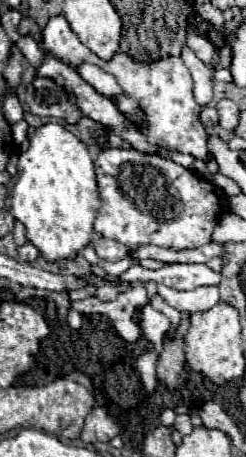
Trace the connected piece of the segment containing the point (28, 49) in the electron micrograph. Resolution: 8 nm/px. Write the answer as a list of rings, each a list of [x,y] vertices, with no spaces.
[[[22,36],[22,38],[18,40],[18,48],[22,50],[22,54],[26,56],[26,60],[30,62],[32,68],[38,68],[38,66],[42,64],[42,52],[40,52],[38,44],[34,42],[34,38]]]

